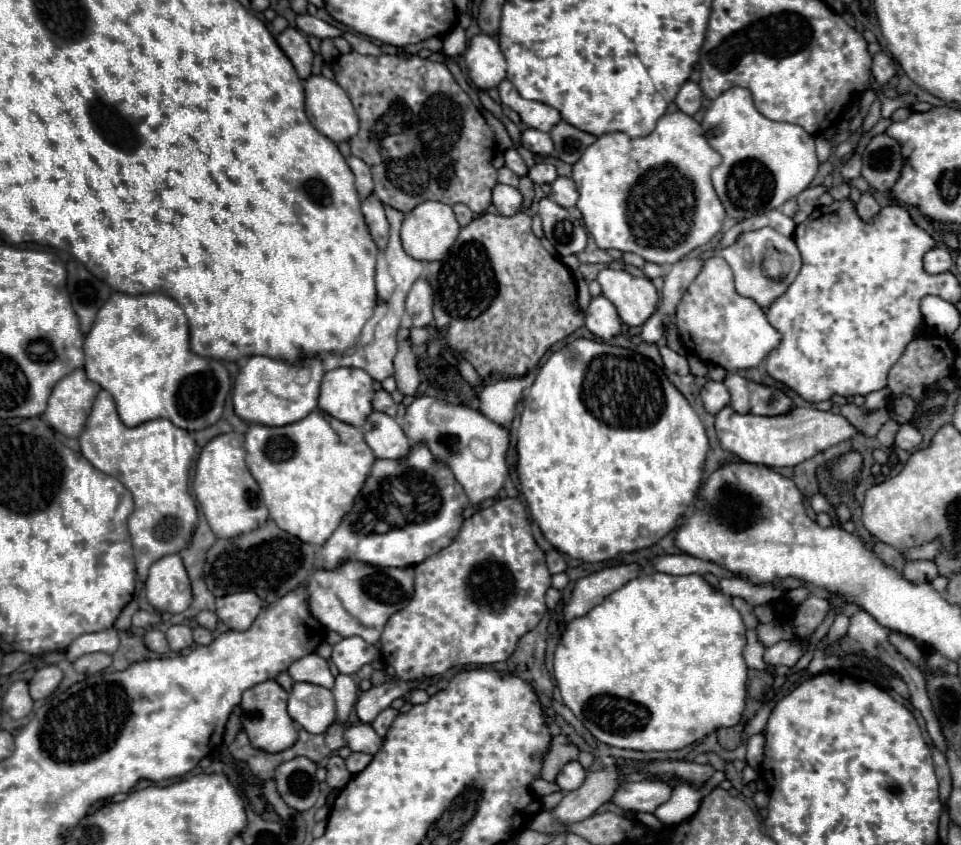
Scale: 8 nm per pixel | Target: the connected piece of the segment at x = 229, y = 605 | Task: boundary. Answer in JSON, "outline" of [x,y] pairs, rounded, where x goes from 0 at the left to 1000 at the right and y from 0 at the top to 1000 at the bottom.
{"outline":[[[248,701],[225,708],[225,727],[241,746],[258,746],[271,722],[273,710],[264,701]]]}

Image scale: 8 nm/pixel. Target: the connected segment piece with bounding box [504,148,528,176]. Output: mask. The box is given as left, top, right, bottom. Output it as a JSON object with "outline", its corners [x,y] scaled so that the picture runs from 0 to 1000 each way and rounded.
{"outline":[[[535,175],[527,178],[527,180],[524,180],[524,185],[527,185],[527,196],[529,196],[533,204],[537,204],[539,208],[547,208],[549,199],[547,199],[545,189],[541,187],[541,182],[539,182]]]}

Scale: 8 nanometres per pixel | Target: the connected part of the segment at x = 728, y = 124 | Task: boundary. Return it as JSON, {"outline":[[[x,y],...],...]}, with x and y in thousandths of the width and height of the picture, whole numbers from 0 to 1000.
{"outline":[[[764,102],[760,107],[751,109],[741,121],[741,125],[735,130],[730,151],[733,151],[733,161],[735,161],[737,170],[745,180],[751,182],[751,194],[747,199],[743,199],[743,204],[741,204],[741,218],[760,258],[774,260],[774,258],[812,246],[818,237],[824,237],[835,225],[839,225],[851,204],[847,161],[828,147],[805,144],[805,142],[799,142],[797,137],[793,137],[783,121],[780,107],[776,107],[776,104]]]}

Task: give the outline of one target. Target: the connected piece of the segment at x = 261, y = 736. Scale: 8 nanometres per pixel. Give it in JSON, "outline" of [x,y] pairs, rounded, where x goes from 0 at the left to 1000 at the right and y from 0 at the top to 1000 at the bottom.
{"outline":[[[277,805],[273,809],[258,814],[252,824],[250,836],[252,836],[252,859],[258,866],[258,873],[266,885],[277,888],[277,890],[293,890],[308,878],[310,864],[298,840],[300,819],[287,805]]]}

